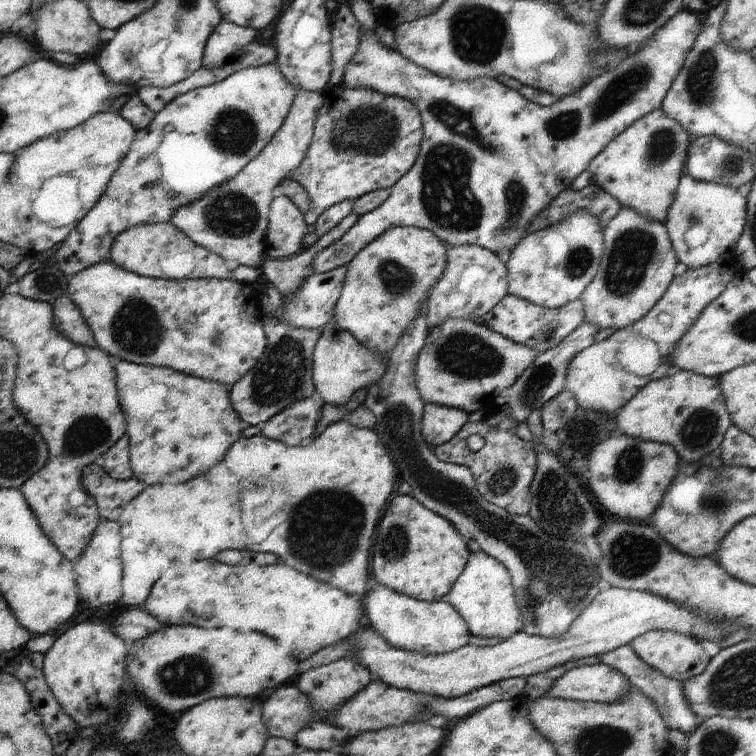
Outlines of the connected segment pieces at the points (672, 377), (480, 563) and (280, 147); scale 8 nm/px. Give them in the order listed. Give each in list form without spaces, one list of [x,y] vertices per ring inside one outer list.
[[[674,369],[666,377],[653,380],[643,386],[638,394],[616,414],[618,414],[617,428],[620,434],[626,434],[630,438],[637,438],[644,442],[669,444],[678,453],[680,461],[686,463],[698,463],[704,456],[712,454],[722,444],[728,428],[733,425],[730,414],[726,410],[718,377],[707,377],[679,369]]]
[[[485,552],[470,553],[464,572],[454,582],[452,590],[442,596],[440,601],[447,602],[456,609],[474,636],[499,638],[503,641],[523,631],[522,616],[516,604],[510,573],[501,562]]]
[[[299,90],[295,94],[292,106],[288,116],[284,119],[284,124],[280,126],[280,130],[274,134],[272,140],[255,156],[230,182],[220,184],[216,188],[212,188],[205,195],[202,194],[200,200],[186,204],[182,208],[178,208],[172,216],[172,223],[178,230],[181,230],[194,241],[194,244],[199,244],[220,256],[224,260],[235,260],[240,266],[252,266],[259,269],[263,264],[265,236],[269,225],[269,208],[273,199],[273,190],[289,176],[289,172],[298,168],[304,160],[306,150],[310,146],[313,137],[314,123],[318,114],[318,109],[324,104],[324,96],[322,91]]]

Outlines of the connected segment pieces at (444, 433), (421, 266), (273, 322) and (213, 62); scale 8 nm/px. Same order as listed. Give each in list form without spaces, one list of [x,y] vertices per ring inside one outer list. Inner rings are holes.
[[[425,403],[420,428],[424,442],[434,448],[452,440],[468,422],[468,415],[457,408]]]
[[[409,226],[387,230],[367,244],[346,265],[344,286],[337,300],[333,319],[340,328],[355,336],[364,348],[380,353],[384,364],[388,365],[390,353],[396,348],[410,322],[418,316],[420,304],[427,300],[436,282],[442,278],[446,270],[446,252],[448,246],[428,230]]]
[[[274,316],[263,319],[267,343],[260,360],[242,376],[236,384],[229,386],[230,404],[238,418],[247,426],[256,426],[270,420],[284,408],[298,400],[312,396],[316,389],[313,383],[313,352],[321,335],[321,329],[286,328]]]
[[[223,20],[214,28],[214,32],[207,40],[202,57],[202,68],[214,70],[224,66],[226,62],[232,60],[236,52],[240,52],[244,46],[252,42],[258,33],[257,29],[241,27]]]

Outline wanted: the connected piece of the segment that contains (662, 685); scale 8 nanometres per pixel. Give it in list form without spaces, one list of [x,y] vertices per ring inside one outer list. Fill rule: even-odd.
[[[630,645],[619,646],[616,650],[606,652],[606,654],[600,654],[597,656],[598,660],[602,660],[602,663],[611,666],[621,672],[630,680],[635,689],[640,690],[642,694],[646,694],[658,708],[658,712],[662,714],[662,720],[666,722],[666,726],[669,729],[679,730],[687,737],[696,730],[699,725],[698,716],[690,710],[686,698],[684,698],[684,684],[664,676],[659,670],[652,668],[649,664],[646,664],[635,652]]]

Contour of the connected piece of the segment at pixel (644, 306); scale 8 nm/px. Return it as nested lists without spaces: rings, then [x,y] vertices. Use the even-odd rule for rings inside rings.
[[[620,207],[620,212],[603,228],[604,254],[597,276],[584,290],[581,299],[584,304],[584,323],[596,326],[598,330],[614,328],[620,330],[644,318],[656,306],[672,282],[675,269],[680,265],[674,247],[669,239],[665,223],[648,220],[632,208]]]

